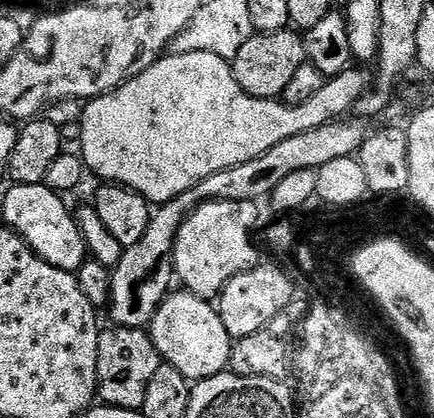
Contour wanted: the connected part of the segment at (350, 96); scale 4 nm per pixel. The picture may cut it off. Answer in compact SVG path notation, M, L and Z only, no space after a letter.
M213 52L168 53L110 94L92 98L84 105L83 117L77 123L77 146L84 167L103 178L99 180L128 186L146 202L162 204L181 196L181 192L189 192L189 188L205 180L205 176L213 176L213 172L245 164L245 160L257 160L257 156L269 152L269 148L281 144L281 140L289 140L289 136L298 136L301 132L309 132L309 128L321 128L326 122L350 115L354 102L369 87L368 76L366 78L358 69L352 68L335 78L326 79L321 92L313 95L313 100L285 106L273 98L254 98L246 94L233 76L230 61L213 56Z

